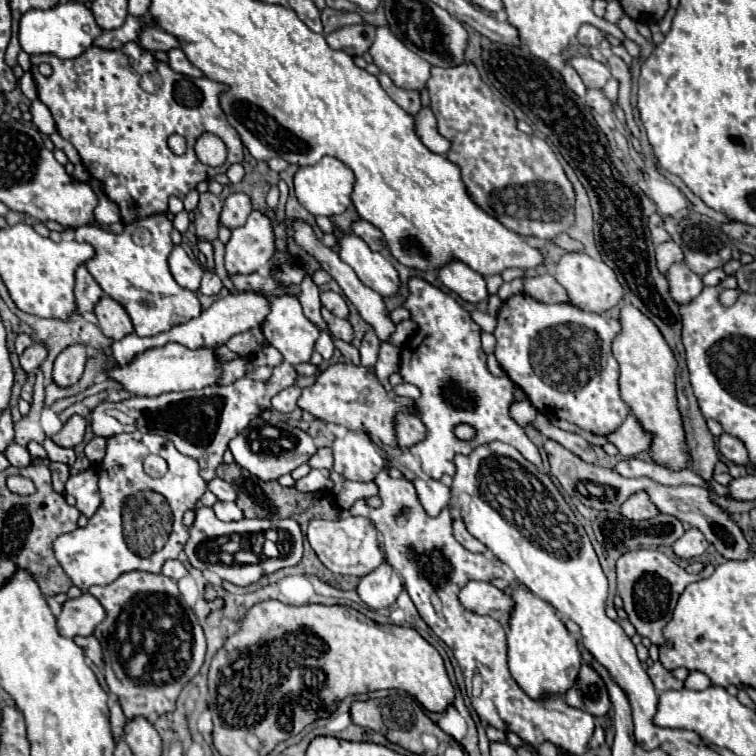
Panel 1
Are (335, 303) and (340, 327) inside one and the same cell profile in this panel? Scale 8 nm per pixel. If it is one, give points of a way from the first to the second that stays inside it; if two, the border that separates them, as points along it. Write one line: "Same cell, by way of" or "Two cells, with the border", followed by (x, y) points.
Two cells, with the border (323, 307), (327, 308), (330, 312), (332, 312), (334, 316), (338, 316), (338, 318), (349, 319)

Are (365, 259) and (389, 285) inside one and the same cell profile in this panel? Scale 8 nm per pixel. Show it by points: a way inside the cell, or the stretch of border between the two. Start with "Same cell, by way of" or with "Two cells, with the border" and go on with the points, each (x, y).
Same cell, by way of (387, 284)

